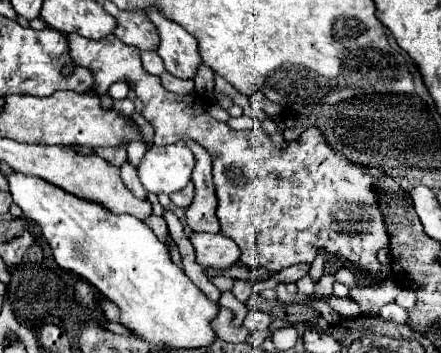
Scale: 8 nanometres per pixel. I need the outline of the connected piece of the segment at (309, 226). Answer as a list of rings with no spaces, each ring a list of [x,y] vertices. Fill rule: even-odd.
[[[69,34],[69,36],[67,36],[67,42],[69,42],[69,54],[71,54],[73,62],[79,64],[79,66],[85,66],[87,70],[91,70],[93,80],[95,80],[93,90],[95,90],[97,94],[101,94],[101,96],[107,94],[107,88],[109,88],[113,82],[127,82],[129,86],[133,86],[137,98],[143,102],[143,116],[145,116],[145,120],[155,128],[155,140],[153,140],[153,144],[157,144],[157,146],[165,146],[165,144],[175,144],[175,142],[179,142],[179,140],[183,140],[183,138],[191,138],[191,140],[197,140],[197,142],[199,142],[199,144],[211,154],[211,158],[213,158],[213,182],[215,182],[217,198],[219,198],[217,218],[219,218],[219,222],[221,222],[221,232],[223,232],[225,236],[229,236],[229,238],[235,240],[235,244],[239,246],[239,250],[241,251],[240,261],[244,265],[249,268],[263,267],[267,268],[267,270],[271,270],[271,272],[279,272],[279,270],[283,270],[283,268],[287,268],[287,266],[293,266],[293,264],[301,264],[301,262],[311,264],[313,258],[317,256],[317,248],[325,248],[327,252],[345,258],[347,262],[355,264],[357,268],[361,268],[361,270],[369,270],[369,272],[373,274],[373,278],[379,276],[379,272],[381,272],[381,264],[377,262],[377,252],[389,246],[389,236],[387,236],[387,230],[385,230],[385,224],[383,224],[383,216],[381,216],[381,212],[379,212],[377,198],[375,198],[377,182],[375,182],[375,178],[373,178],[371,174],[365,174],[361,166],[349,162],[343,154],[333,152],[333,150],[329,148],[329,144],[325,142],[323,134],[321,134],[317,128],[309,128],[309,130],[305,130],[299,142],[289,142],[287,148],[279,150],[279,148],[271,142],[269,136],[263,136],[261,130],[233,130],[229,124],[215,120],[215,118],[207,112],[207,102],[205,102],[199,94],[185,94],[185,96],[183,96],[183,94],[175,94],[175,92],[165,90],[165,88],[161,86],[161,80],[159,80],[157,76],[151,76],[151,74],[143,68],[141,58],[139,58],[139,48],[123,44],[117,36],[109,34],[107,38],[101,38],[101,40],[89,40],[89,38],[83,38],[83,36],[79,36],[79,34]]]

